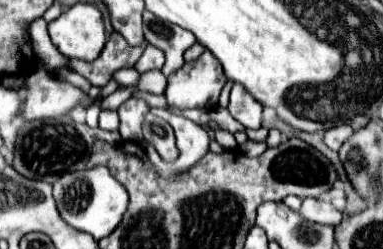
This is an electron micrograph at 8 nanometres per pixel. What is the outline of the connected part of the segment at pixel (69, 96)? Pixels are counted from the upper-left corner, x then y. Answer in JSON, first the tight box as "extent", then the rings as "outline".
{"extent":[23,67,119,119],"outline":[[[35,67],[27,75],[27,87],[25,87],[25,105],[23,105],[23,119],[51,119],[71,113],[75,107],[89,107],[93,103],[101,103],[103,97],[111,95],[119,85],[115,81],[109,81],[101,93],[99,99],[91,99],[85,91],[73,87],[71,83],[57,81],[49,75],[45,67]]]}

